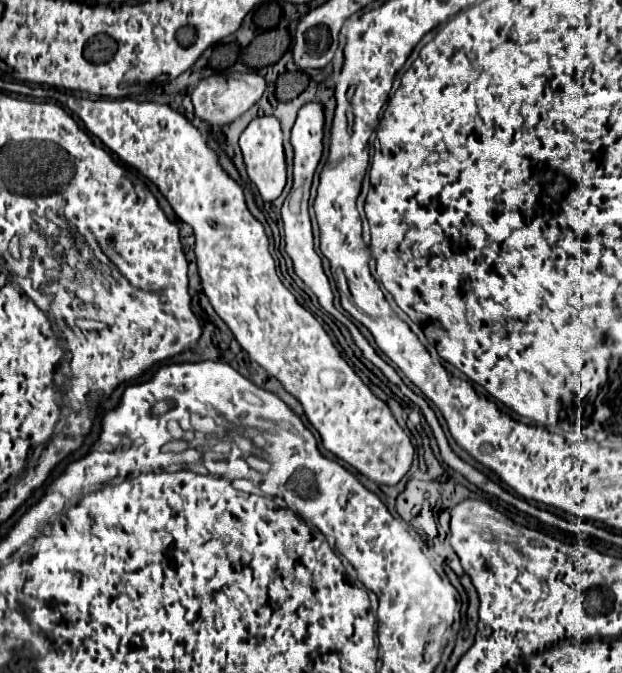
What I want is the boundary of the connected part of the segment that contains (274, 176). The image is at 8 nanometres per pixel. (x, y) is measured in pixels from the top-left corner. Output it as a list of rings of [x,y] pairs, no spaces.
[[[259,116],[251,120],[251,124],[243,130],[239,138],[239,146],[245,158],[249,180],[257,186],[261,198],[265,202],[273,202],[281,196],[287,180],[287,160],[285,160],[285,148],[283,148],[283,132],[281,122],[275,116]]]

